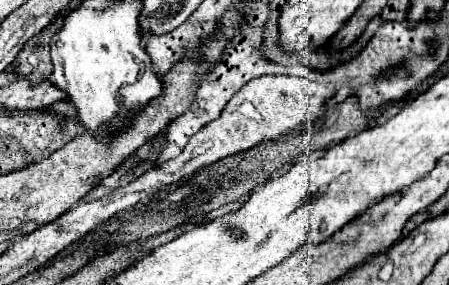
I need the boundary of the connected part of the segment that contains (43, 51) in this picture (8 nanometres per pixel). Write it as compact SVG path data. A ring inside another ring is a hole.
M56 19L50 27L46 27L42 33L38 33L36 37L32 37L24 49L20 51L20 55L16 57L18 67L16 73L22 73L24 77L30 77L34 83L38 81L38 77L48 79L52 73L52 61L50 61L50 37L54 35L54 31L60 29L58 25L60 21Z

